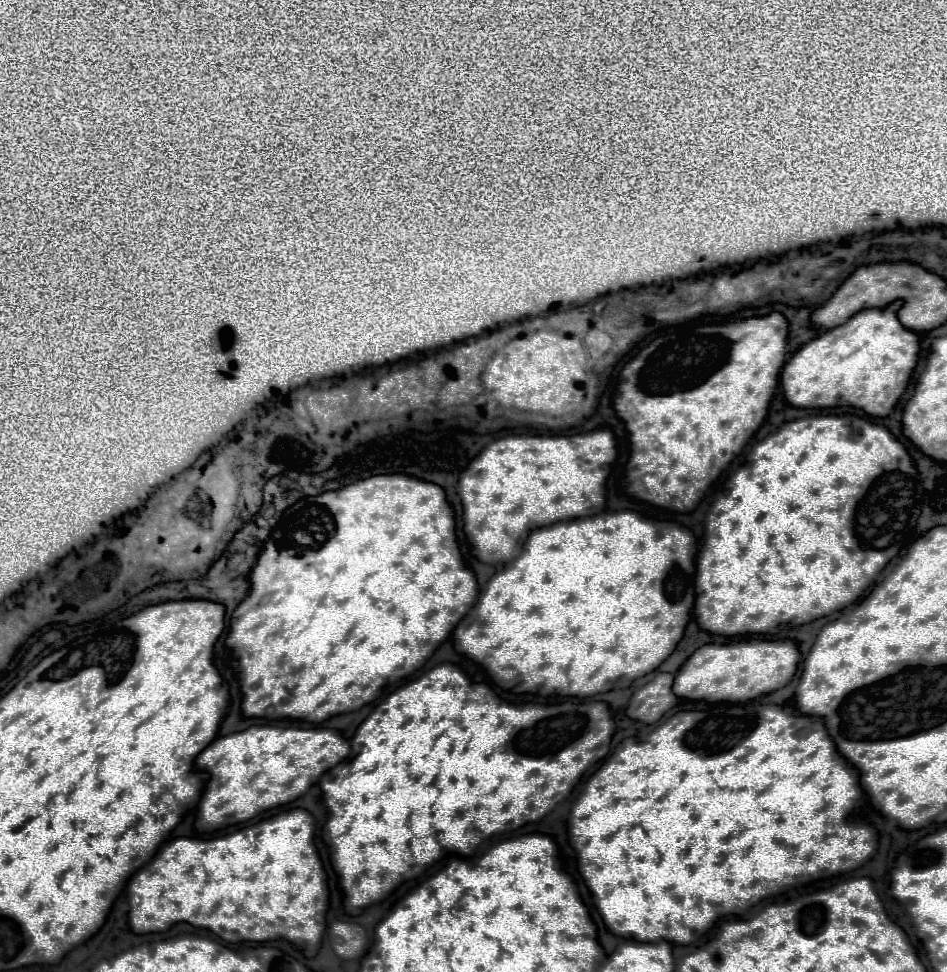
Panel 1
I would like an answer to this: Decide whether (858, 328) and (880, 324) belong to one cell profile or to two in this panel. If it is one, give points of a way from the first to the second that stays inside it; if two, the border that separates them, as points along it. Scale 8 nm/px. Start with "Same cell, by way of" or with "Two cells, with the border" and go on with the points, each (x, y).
Same cell, by way of (865, 326)

